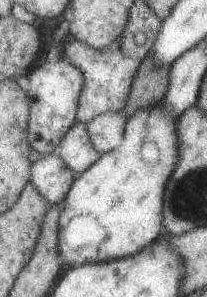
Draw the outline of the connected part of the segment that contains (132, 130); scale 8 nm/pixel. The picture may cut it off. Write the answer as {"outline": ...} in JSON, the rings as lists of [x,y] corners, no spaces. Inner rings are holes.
{"outline":[[[161,104],[127,117],[122,142],[76,176],[59,217],[58,248],[63,263],[77,267],[130,256],[164,232],[166,183],[179,155],[179,116]]]}

